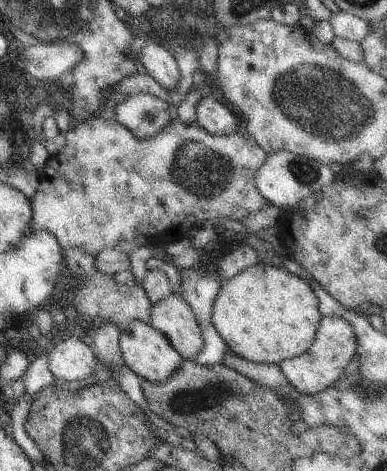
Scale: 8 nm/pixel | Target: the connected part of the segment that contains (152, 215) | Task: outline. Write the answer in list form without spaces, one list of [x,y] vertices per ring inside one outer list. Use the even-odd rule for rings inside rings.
[[[94,118],[90,119],[90,121],[86,121],[86,123],[78,123],[78,121],[72,119],[70,129],[68,129],[68,133],[66,133],[65,137],[66,142],[64,147],[54,155],[50,155],[41,169],[44,175],[41,176],[38,191],[36,191],[34,197],[31,198],[33,217],[32,229],[30,229],[30,231],[46,230],[52,232],[52,235],[58,239],[62,252],[78,248],[82,249],[82,251],[86,251],[86,253],[90,255],[96,256],[103,249],[110,248],[129,255],[134,253],[137,249],[140,249],[140,247],[146,247],[146,245],[154,245],[154,243],[160,242],[167,242],[169,244],[171,242],[180,242],[186,239],[188,231],[198,226],[202,221],[212,220],[218,224],[220,219],[229,219],[240,223],[246,215],[256,213],[269,205],[255,184],[257,171],[264,165],[269,155],[258,143],[251,137],[246,137],[241,131],[234,133],[234,135],[227,136],[210,135],[210,133],[202,129],[198,123],[192,122],[190,124],[183,124],[179,118],[176,118],[172,119],[172,121],[155,136],[140,141],[140,139],[136,139],[136,137],[130,133],[130,130],[126,129],[121,123],[117,121],[110,122],[102,118]]]

